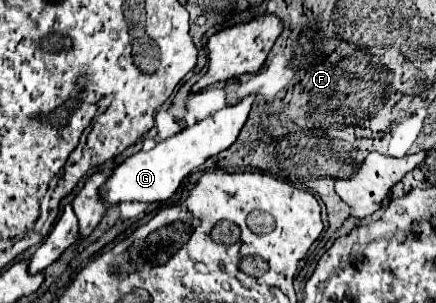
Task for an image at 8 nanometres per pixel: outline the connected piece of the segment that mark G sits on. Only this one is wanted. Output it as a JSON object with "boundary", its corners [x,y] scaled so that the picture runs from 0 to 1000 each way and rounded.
{"boundary":[[[560,320],[550,340],[514,353],[491,386],[454,399],[450,413],[417,426],[399,452],[358,472],[358,485],[349,498],[321,498],[321,505],[294,518],[261,558],[261,571],[229,617],[229,657],[243,677],[275,677],[289,663],[358,670],[358,663],[390,657],[427,578],[436,578],[472,525],[482,525],[486,512],[500,512],[505,498],[523,492],[541,465],[550,426],[564,406],[578,333],[583,333],[583,320]]]}

